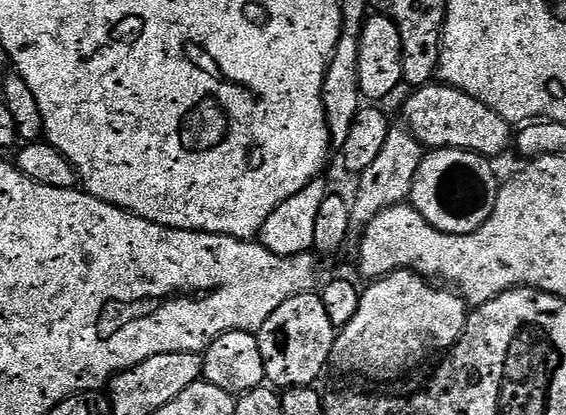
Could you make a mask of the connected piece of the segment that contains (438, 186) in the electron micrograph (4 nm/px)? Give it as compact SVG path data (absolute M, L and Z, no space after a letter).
M440 148L425 153L420 162L420 170L416 170L414 185L410 191L409 203L428 221L436 230L448 234L472 234L488 222L492 210L496 206L496 198L500 187L500 179L494 173L494 168L485 156L477 156L475 152L465 152L459 148Z

